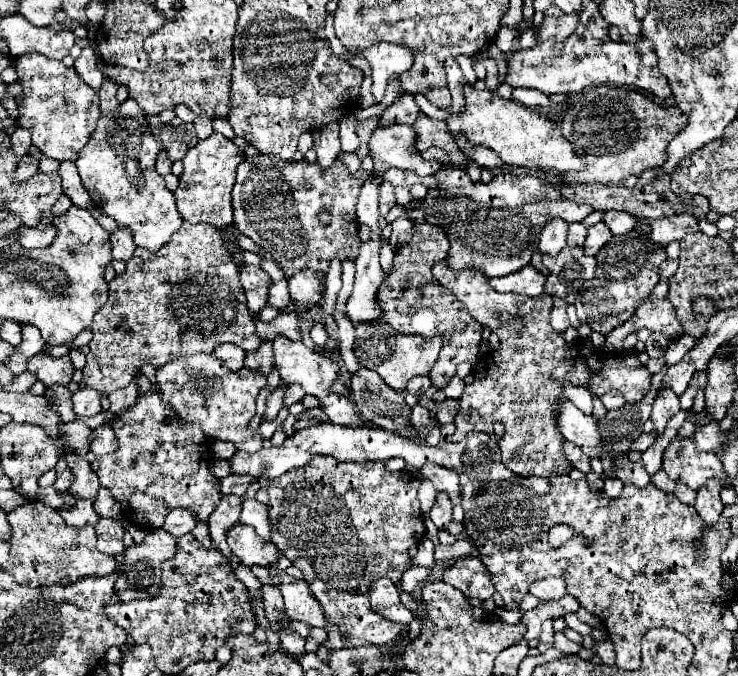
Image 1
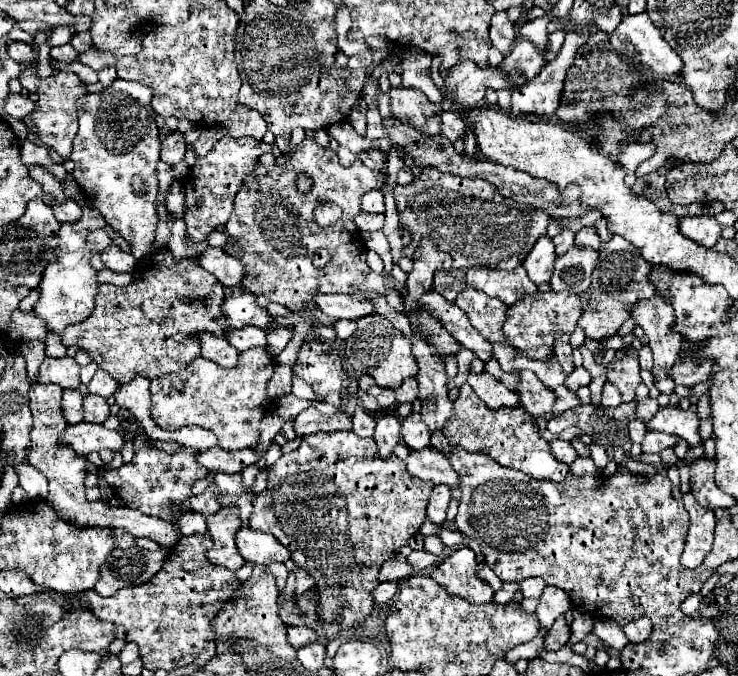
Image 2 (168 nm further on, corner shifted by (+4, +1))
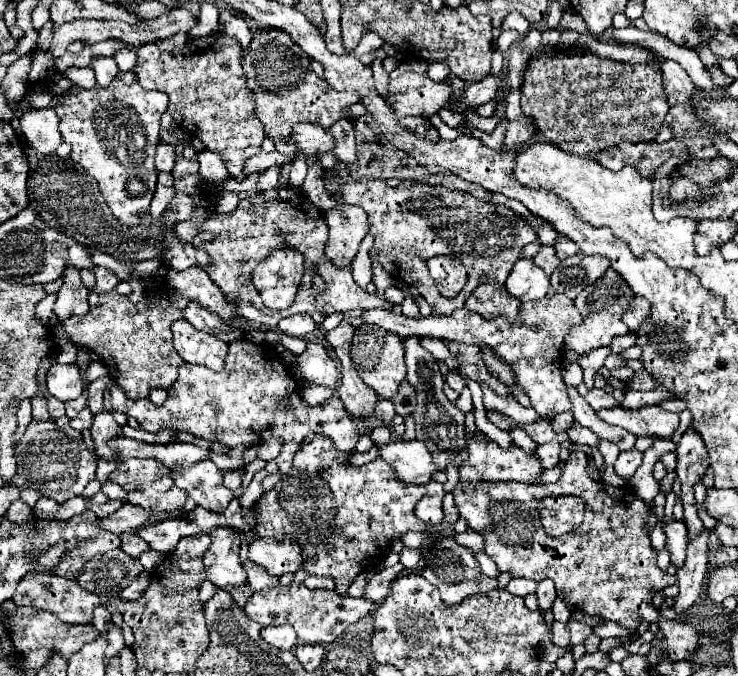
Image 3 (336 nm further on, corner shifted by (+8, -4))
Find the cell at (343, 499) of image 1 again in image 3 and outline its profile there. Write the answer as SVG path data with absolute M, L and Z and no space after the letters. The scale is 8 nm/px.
M319 434L308 435L301 443L299 452L293 458L293 466L281 480L275 484L273 490L265 492L253 506L253 518L257 526L249 526L243 518L243 510L231 508L231 520L237 520L229 526L237 526L249 538L291 538L301 548L305 558L301 570L315 576L329 576L336 582L335 592L340 596L347 596L351 580L359 574L357 570L371 570L375 562L383 562L387 556L387 548L391 548L389 538L401 538L407 532L423 532L427 530L425 522L415 516L415 504L425 494L425 486L405 484L401 482L393 468L377 458L363 466L349 464L353 452L337 450L335 442L327 436Z

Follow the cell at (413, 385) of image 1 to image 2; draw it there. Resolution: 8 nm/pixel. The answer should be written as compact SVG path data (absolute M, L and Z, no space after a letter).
M407 377L403 381L403 385L395 393L397 393L397 401L399 403L413 403L417 399L417 379L415 377Z

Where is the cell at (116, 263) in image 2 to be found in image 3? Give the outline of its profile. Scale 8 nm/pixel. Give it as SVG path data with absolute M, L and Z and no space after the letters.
M95 268L95 278L97 278L97 282L95 282L93 288L95 288L99 294L111 292L111 290L117 286L117 282L119 282L117 274L111 272L111 270L107 270L107 268Z

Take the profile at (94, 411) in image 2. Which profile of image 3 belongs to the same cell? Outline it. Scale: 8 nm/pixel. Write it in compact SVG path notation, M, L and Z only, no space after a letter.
M103 410L99 414L93 416L93 426L89 428L91 432L91 438L95 442L95 448L97 448L97 456L103 456L103 458L115 458L113 452L105 446L105 442L109 438L115 438L115 436L121 436L121 428L119 424L113 420L111 412Z

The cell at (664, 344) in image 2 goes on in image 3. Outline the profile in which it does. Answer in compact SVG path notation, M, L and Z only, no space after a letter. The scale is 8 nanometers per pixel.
M635 296L629 305L629 310L623 314L623 322L629 326L629 330L635 332L651 316L649 312L651 312L649 302L643 297Z

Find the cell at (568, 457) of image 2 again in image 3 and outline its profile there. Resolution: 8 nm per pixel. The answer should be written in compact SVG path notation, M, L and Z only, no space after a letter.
M547 442L537 446L537 456L541 460L543 468L553 468L559 462L559 444L557 442Z

